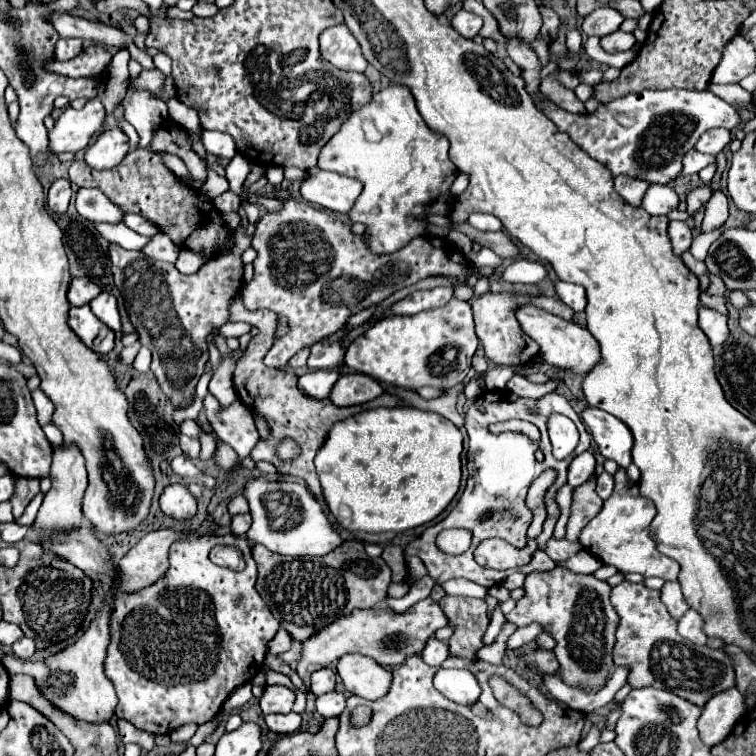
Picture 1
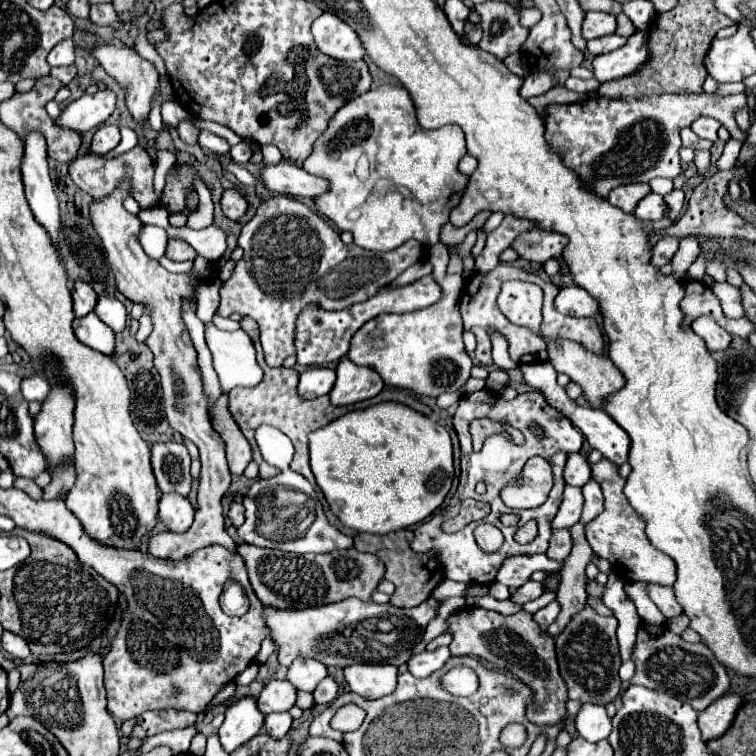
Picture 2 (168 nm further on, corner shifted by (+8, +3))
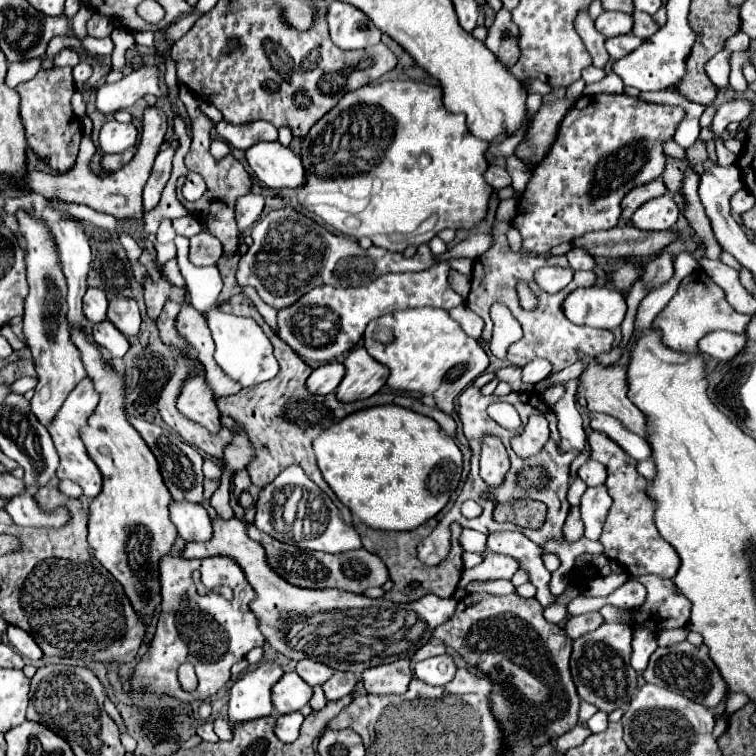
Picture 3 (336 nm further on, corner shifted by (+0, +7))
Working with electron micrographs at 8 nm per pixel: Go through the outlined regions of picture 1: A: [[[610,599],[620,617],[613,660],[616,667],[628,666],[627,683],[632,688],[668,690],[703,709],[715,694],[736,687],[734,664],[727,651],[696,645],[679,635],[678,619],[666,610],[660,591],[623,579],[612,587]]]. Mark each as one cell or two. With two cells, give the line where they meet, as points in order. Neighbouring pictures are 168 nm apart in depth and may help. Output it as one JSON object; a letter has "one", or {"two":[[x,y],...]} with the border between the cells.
{"A":"one"}

